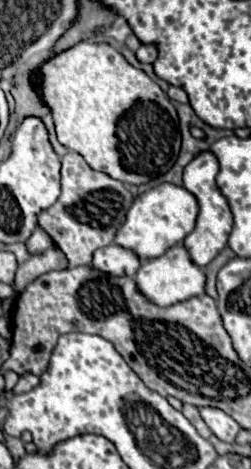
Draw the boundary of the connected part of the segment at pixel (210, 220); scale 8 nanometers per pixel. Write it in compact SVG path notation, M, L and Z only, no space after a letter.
M202 152L184 168L184 188L198 200L198 218L196 228L186 236L182 244L188 250L190 260L194 260L194 264L198 264L200 268L204 268L226 246L228 236L232 232L232 212L228 208L226 198L216 188L216 174L218 160L212 152Z

